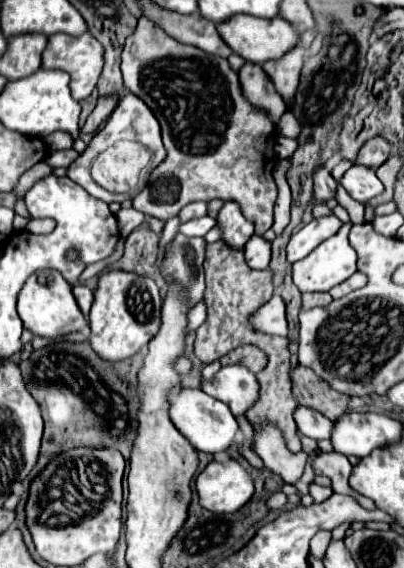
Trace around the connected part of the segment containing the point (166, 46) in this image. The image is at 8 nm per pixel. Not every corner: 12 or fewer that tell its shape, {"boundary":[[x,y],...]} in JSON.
{"boundary":[[148,16],[122,52],[126,90],[166,158],[136,210],[168,220],[234,200],[274,222],[276,128],[228,60]]}

